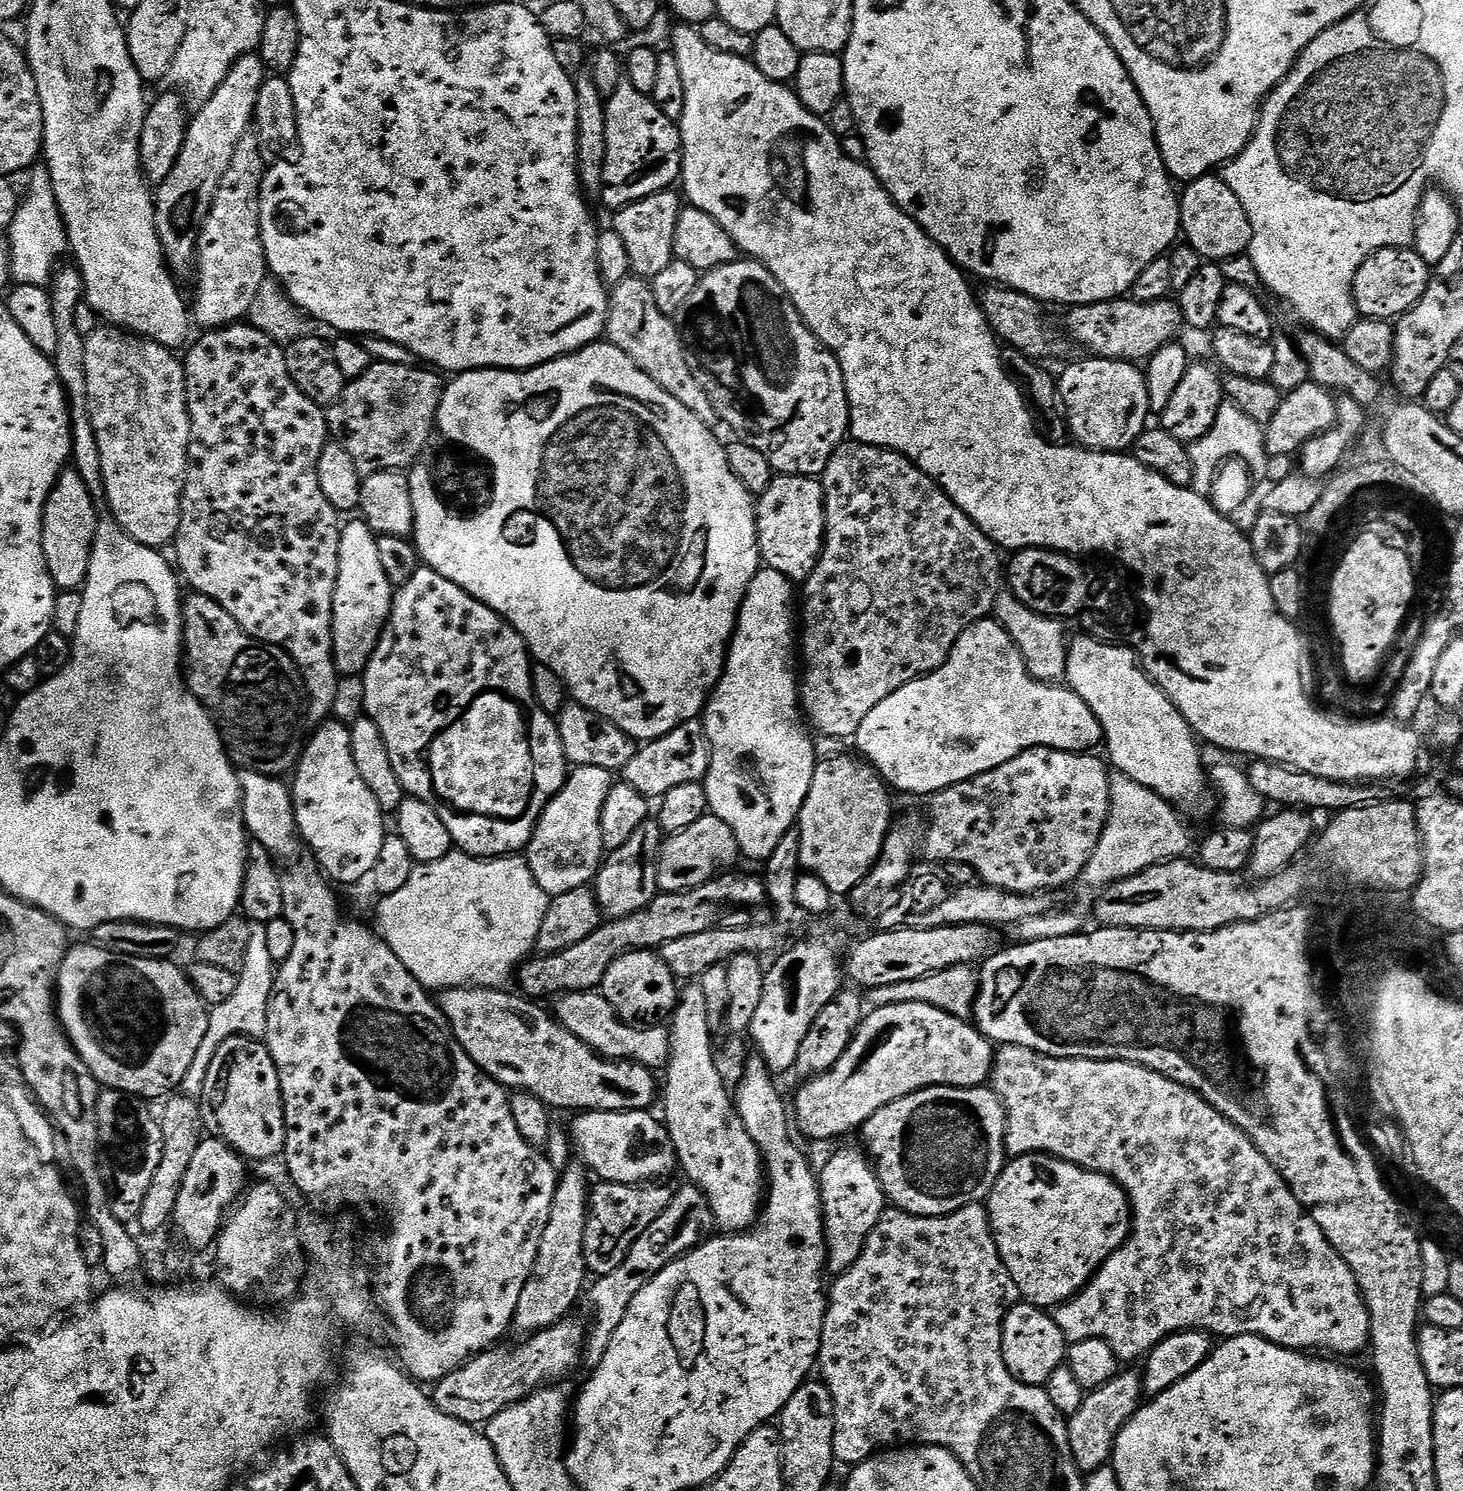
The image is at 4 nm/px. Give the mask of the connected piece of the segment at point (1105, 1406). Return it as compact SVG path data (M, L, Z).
M1128 1370L1120 1371L1114 1378L1110 1378L1110 1382L1091 1389L1085 1395L1082 1406L1078 1406L1078 1410L1067 1417L1070 1446L1080 1464L1081 1472L1091 1474L1111 1461L1118 1434L1129 1418L1142 1407L1145 1396L1143 1375L1139 1371Z

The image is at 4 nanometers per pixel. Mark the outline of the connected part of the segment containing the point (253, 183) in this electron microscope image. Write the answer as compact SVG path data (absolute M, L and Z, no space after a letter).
M249 130L238 142L238 150L234 150L234 158L230 158L226 174L222 174L212 208L198 229L194 272L200 275L200 289L196 297L190 300L190 316L195 323L197 320L201 324L201 329L226 328L229 324L243 321L250 310L250 302L254 302L254 294L258 294L258 286L262 286L269 275L268 260L264 257L264 247L260 241L260 191L265 171L260 143L255 131Z

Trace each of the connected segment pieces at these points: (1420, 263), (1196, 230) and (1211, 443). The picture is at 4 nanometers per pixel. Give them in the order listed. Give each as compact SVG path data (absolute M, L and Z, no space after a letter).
M1411 247L1380 248L1372 252L1357 270L1352 283L1352 296L1356 299L1356 311L1365 320L1395 322L1405 316L1426 294L1433 269Z
M1216 174L1200 176L1185 188L1188 189L1179 193L1180 231L1187 244L1208 262L1245 255L1252 245L1252 227L1242 202L1238 202L1238 194Z
M1225 402L1218 410L1218 418L1214 418L1214 426L1203 436L1190 445L1188 454L1192 463L1191 489L1199 496L1208 496L1212 491L1212 479L1216 471L1226 460L1241 460L1253 477L1263 478L1266 474L1266 462L1269 454L1264 445L1264 428L1250 422L1246 414L1238 410L1238 406Z

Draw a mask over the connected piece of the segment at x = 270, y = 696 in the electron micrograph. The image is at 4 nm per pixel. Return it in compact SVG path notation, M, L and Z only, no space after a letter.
M192 592L183 597L182 615L182 652L186 657L182 672L186 677L186 687L215 721L220 739L224 742L224 750L233 765L245 772L277 778L283 777L283 772L291 773L300 759L302 741L305 739L304 728L306 729L306 693L294 661L280 648L261 646L246 635L238 622L234 622L234 618L230 618L230 614L226 614L218 602L214 602L214 598L206 598L200 592Z

